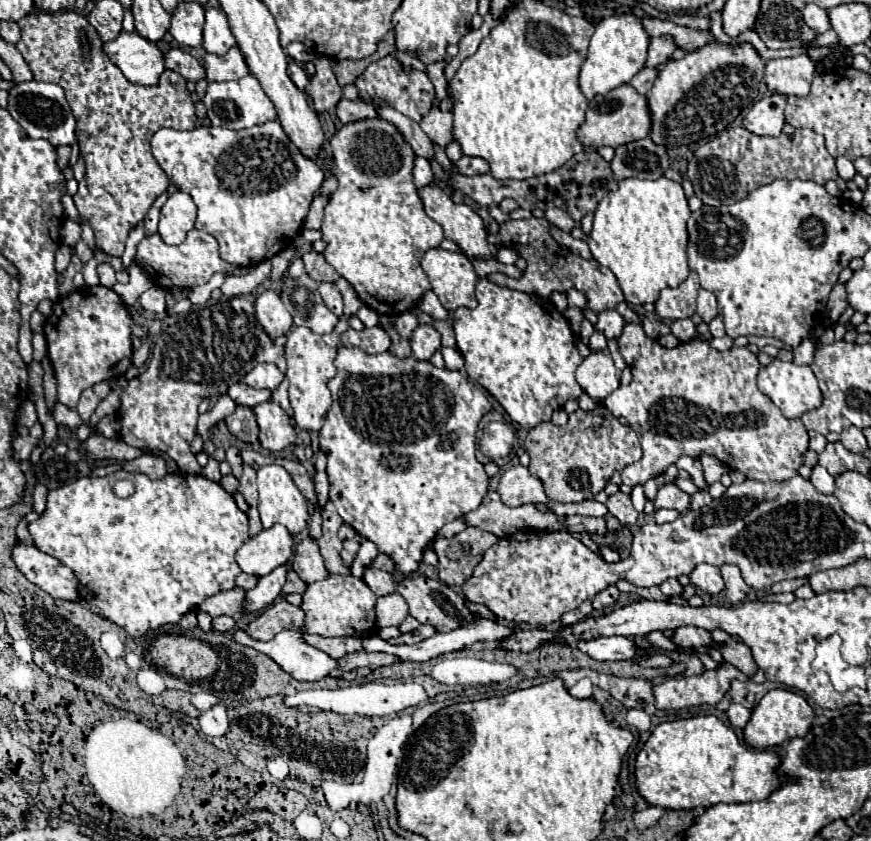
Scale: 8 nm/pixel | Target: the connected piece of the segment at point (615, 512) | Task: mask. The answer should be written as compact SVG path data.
M617 491L615 495L609 495L609 499L607 499L605 505L607 505L609 513L611 513L613 517L617 517L623 525L635 525L635 523L637 523L637 515L639 515L639 513L633 509L629 495Z

